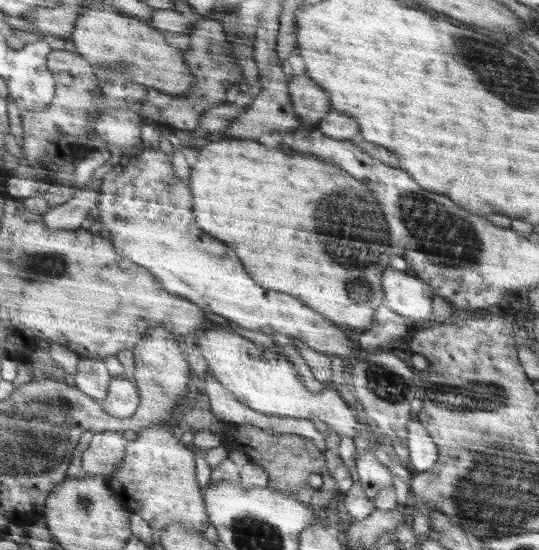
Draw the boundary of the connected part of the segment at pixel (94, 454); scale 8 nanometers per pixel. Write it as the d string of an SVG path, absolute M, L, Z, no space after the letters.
M105 431L95 435L85 451L84 467L89 475L111 478L127 456L128 441L121 431Z

